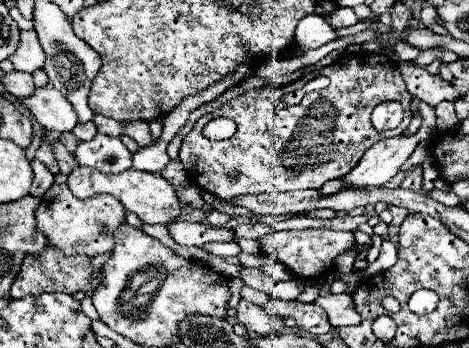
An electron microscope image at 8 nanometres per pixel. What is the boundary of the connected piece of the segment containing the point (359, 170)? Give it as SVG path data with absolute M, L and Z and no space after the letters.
M422 103L422 105L418 105L418 109L420 109L420 117L422 117L422 125L420 125L420 129L418 129L414 135L410 135L410 137L392 137L392 139L382 139L382 141L378 141L376 145L372 145L372 147L364 153L360 165L356 165L356 169L352 169L352 173L348 173L348 177L344 177L344 179L350 183L350 189L382 187L384 183L388 183L388 181L390 181L390 179L400 171L402 163L404 163L404 161L414 153L414 149L416 149L420 143L430 141L430 139L438 133L434 107Z

